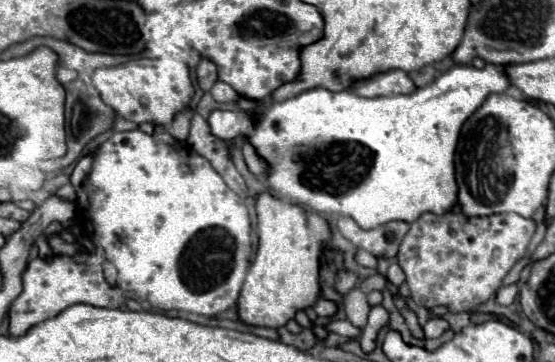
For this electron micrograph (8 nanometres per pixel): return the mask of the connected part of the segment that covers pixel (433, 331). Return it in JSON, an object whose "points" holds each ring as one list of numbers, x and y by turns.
{"points":[[429,318,423,326,423,332,425,332,425,338,439,338,447,328,449,324,443,318]]}

